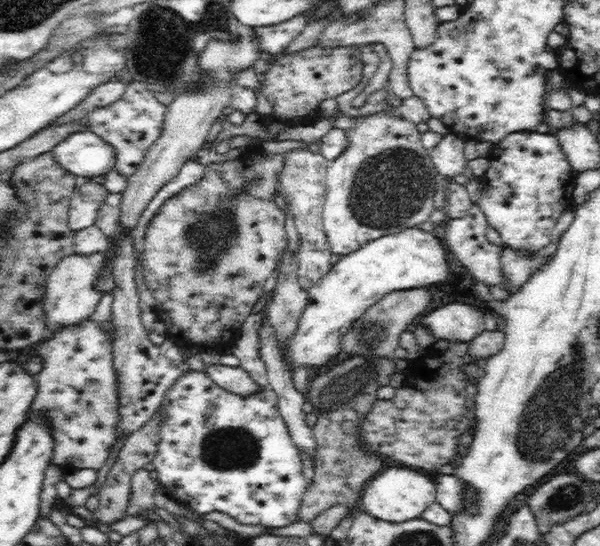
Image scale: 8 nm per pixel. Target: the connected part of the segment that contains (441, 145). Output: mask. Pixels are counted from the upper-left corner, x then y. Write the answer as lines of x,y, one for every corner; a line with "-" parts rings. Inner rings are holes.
448,134
432,149
428,149
428,155
434,163
435,170
447,181
468,170
467,159
464,157
465,138
457,134

